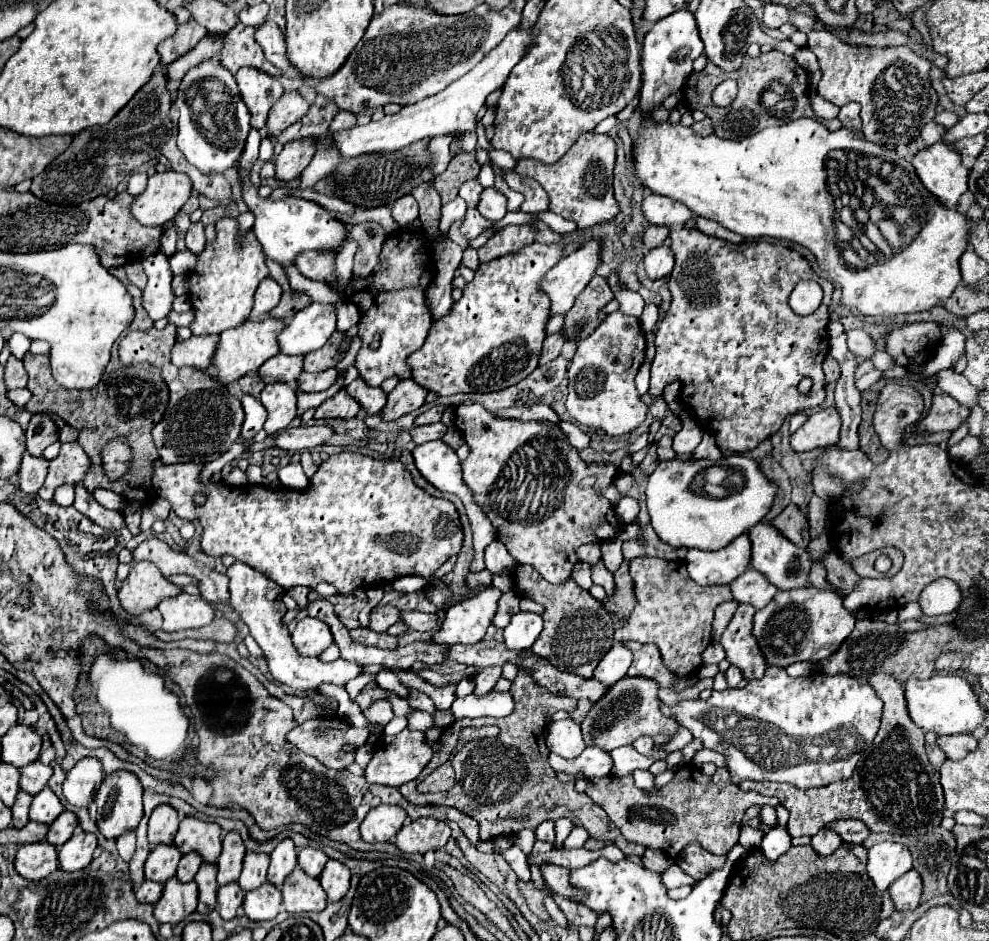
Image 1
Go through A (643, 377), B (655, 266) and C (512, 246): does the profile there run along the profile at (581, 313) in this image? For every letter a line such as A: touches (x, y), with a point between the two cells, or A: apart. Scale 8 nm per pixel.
A: apart
B: apart
C: apart

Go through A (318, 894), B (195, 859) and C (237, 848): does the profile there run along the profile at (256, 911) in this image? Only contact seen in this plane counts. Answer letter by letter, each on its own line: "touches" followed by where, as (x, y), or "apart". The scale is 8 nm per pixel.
A: touches (281, 898)
B: apart
C: apart

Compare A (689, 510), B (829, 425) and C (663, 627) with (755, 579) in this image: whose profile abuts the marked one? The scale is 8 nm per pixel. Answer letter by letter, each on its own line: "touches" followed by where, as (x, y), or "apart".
A: apart
B: apart
C: touches (731, 592)

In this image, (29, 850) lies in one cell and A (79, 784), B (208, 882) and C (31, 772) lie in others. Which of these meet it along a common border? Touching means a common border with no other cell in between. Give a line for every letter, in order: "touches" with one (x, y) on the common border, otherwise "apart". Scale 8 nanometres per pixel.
A: apart
B: apart
C: apart

